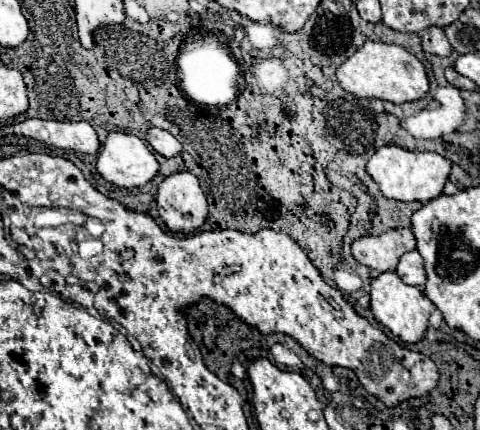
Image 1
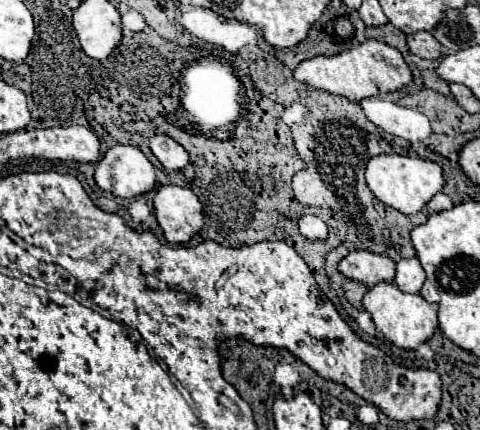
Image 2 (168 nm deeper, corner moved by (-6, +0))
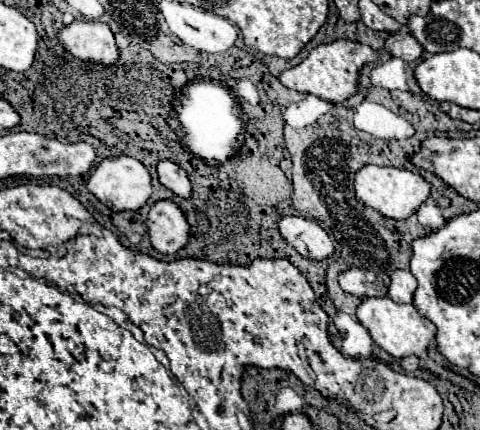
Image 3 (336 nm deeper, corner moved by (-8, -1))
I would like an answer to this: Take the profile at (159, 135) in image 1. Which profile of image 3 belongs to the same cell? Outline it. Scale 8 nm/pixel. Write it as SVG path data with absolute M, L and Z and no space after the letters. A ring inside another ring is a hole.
M162 160L162 162L158 162L156 170L158 170L158 180L164 188L168 188L170 192L174 192L180 198L192 198L190 180L178 164L174 164L172 160Z

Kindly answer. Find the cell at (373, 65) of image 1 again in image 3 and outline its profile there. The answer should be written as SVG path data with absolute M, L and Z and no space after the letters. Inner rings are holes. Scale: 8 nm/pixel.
M334 40L330 44L320 44L316 46L304 62L300 62L296 68L284 70L278 80L296 92L306 92L306 94L314 94L322 100L328 102L344 102L346 98L356 94L356 84L358 84L358 74L362 70L364 64L368 62L376 62L378 54L360 42L352 42L352 40Z

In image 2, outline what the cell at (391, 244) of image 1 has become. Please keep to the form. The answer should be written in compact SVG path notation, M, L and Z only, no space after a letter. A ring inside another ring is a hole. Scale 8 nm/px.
M352 251L340 261L338 269L346 277L372 287L380 281L392 281L396 263L388 255L378 255L372 251Z

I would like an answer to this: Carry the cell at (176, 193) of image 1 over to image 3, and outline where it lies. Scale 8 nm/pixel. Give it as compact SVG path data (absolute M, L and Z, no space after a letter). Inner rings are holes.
M170 200L156 202L150 208L144 224L146 224L146 232L152 248L160 254L166 254L166 256L176 254L188 242L190 226L182 210Z

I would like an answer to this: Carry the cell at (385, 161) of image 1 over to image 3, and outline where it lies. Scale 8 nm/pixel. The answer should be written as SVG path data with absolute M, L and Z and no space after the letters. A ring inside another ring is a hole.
M370 164L354 174L354 194L360 204L380 212L382 216L394 218L394 220L404 220L404 218L412 216L418 210L418 206L428 198L430 186L422 176L418 176L410 170Z

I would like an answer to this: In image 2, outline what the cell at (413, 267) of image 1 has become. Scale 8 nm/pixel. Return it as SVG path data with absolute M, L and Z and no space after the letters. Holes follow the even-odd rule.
M418 257L402 259L396 265L396 277L394 283L404 291L404 293L418 293L426 281L426 273L418 261Z

